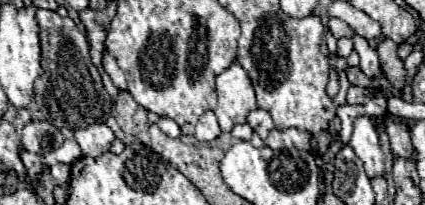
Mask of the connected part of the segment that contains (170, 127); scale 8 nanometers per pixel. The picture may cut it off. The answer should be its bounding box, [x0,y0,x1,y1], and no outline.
[157,118,181,138]

